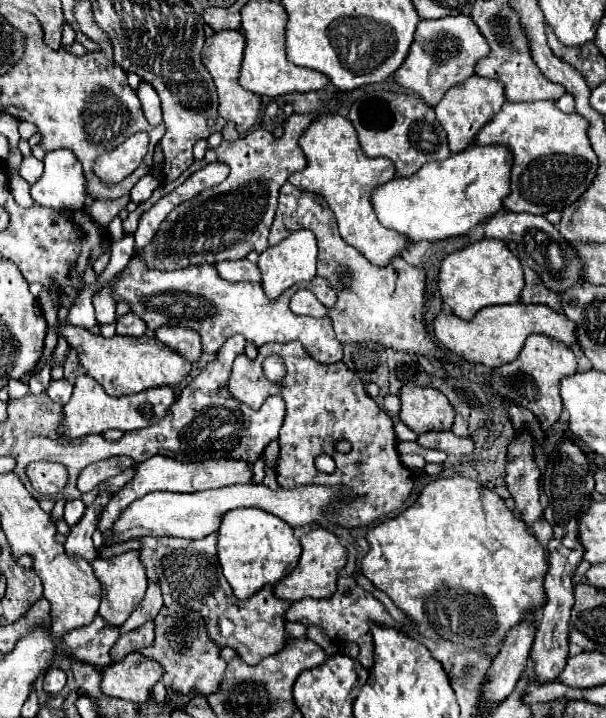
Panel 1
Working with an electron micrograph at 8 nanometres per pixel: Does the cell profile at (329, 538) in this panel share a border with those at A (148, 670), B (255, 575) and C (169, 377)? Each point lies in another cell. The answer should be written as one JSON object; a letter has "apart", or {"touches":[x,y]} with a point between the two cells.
{"A":"apart","B":{"touches":[295,565]},"C":"apart"}

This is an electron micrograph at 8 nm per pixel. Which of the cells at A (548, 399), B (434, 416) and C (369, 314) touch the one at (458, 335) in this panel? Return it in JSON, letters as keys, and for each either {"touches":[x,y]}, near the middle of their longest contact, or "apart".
{"A":{"touches":[525,341]},"B":"apart","C":{"touches":[438,344]}}

